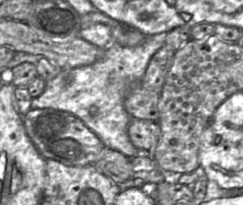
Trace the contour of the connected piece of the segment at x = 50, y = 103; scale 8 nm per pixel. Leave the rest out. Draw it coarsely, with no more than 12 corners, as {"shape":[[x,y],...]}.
{"shape":[[166,33],[111,42],[45,81],[31,109],[82,120],[105,147],[141,154],[124,97]]}

